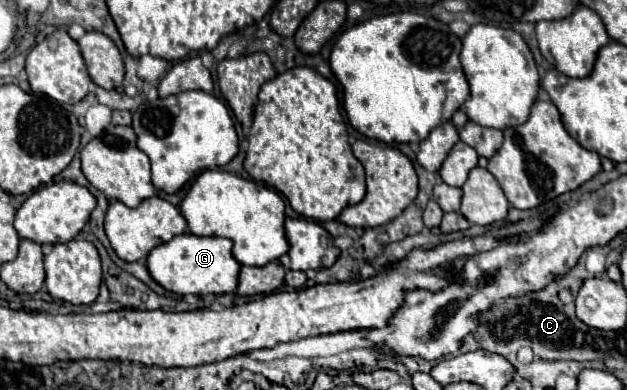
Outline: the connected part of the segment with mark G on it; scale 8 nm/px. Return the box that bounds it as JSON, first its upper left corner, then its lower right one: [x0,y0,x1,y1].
[146,233,240,295]

